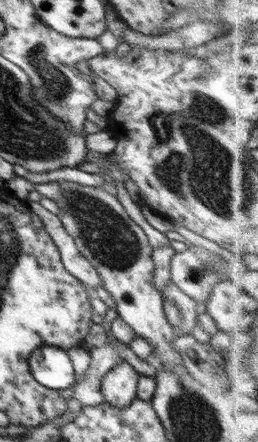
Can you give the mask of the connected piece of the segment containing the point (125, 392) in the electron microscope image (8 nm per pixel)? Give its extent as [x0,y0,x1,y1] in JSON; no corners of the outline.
[102,360,140,407]

